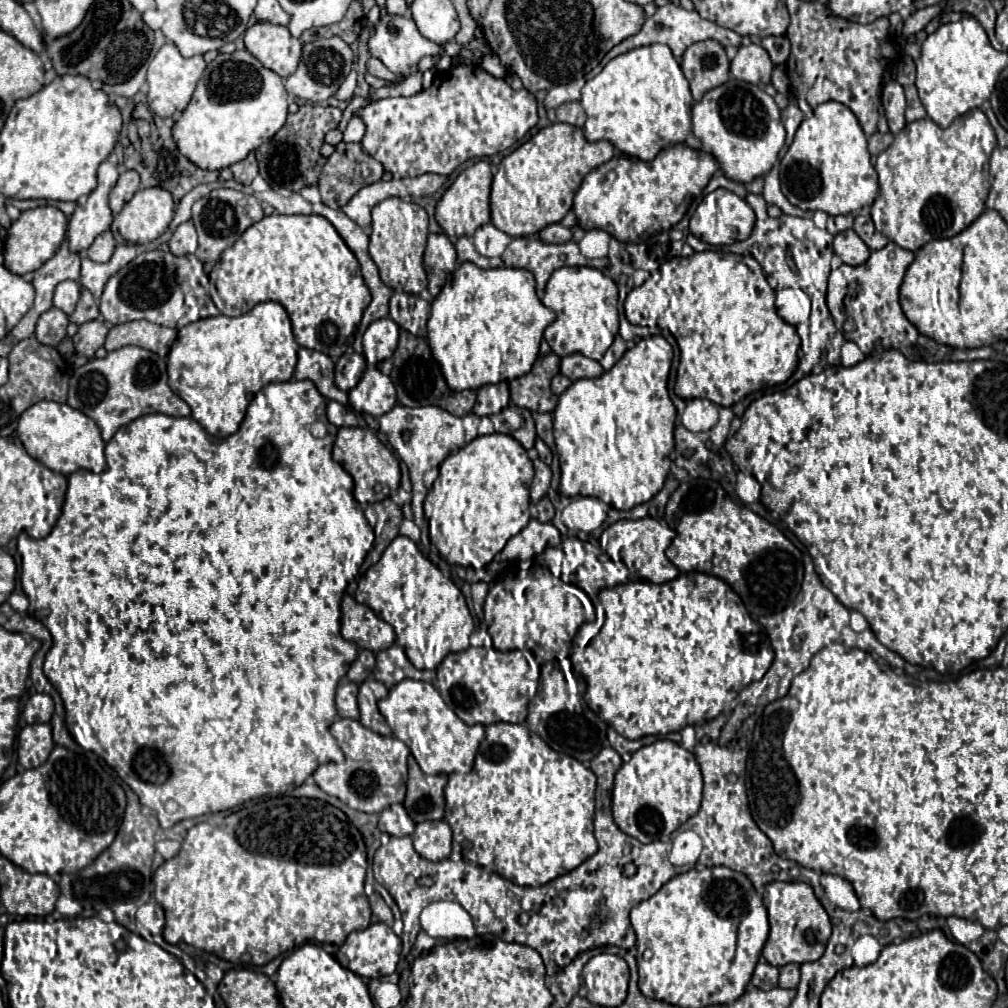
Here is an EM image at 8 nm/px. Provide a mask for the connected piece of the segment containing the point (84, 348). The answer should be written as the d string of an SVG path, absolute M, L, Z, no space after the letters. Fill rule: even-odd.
M92 320L92 322L82 324L78 328L76 336L72 338L74 346L76 346L76 352L80 356L94 358L94 352L104 344L106 334L108 334L108 326L102 320Z

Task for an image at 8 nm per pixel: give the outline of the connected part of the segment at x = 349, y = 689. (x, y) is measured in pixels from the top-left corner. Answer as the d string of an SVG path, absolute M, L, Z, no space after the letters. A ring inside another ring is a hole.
M344 678L344 680L338 684L338 692L336 692L336 708L338 708L338 716L358 720L360 712L358 712L356 696L358 696L358 684L354 684L354 682L350 682L350 680Z

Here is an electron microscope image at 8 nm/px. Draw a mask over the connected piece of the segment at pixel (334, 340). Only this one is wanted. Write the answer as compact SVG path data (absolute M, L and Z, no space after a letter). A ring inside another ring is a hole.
M270 214L260 222L252 224L234 246L224 250L222 258L209 273L210 298L226 316L240 316L252 310L256 304L274 300L280 302L290 320L292 332L300 346L328 354L332 360L338 360L344 350L352 344L356 326L362 320L364 308L370 304L370 290L360 276L360 264L350 252L346 242L340 238L336 228L324 216L282 216Z

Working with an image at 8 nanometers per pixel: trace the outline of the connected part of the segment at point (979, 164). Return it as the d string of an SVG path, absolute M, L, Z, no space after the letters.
M980 108L958 116L948 128L938 128L930 118L914 120L904 126L894 142L878 156L876 172L880 178L880 196L870 206L874 226L880 234L896 242L898 246L916 252L922 244L936 238L952 238L968 228L982 212L990 192L988 182L988 160L996 148L996 134Z

